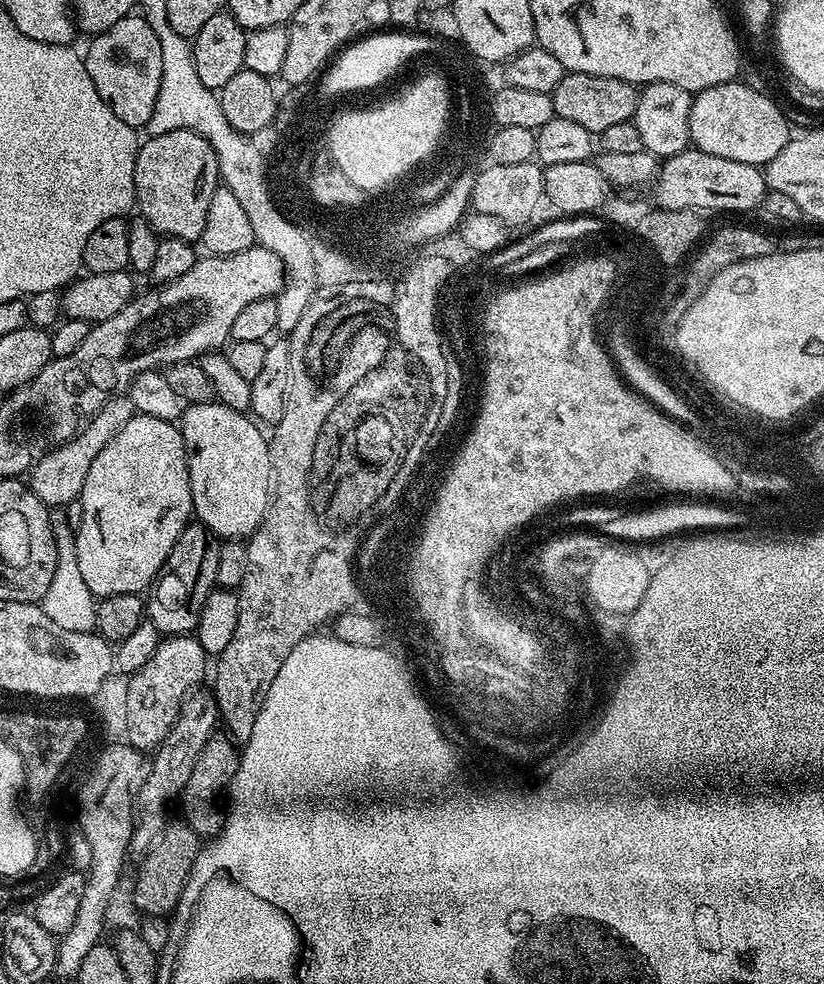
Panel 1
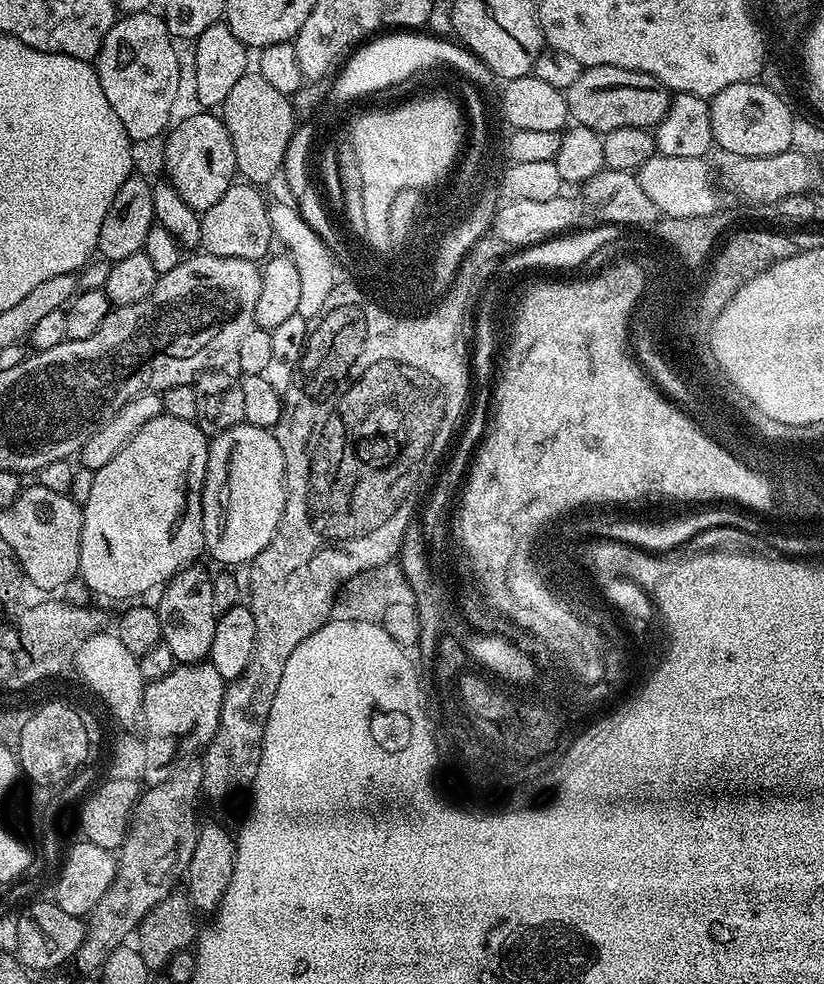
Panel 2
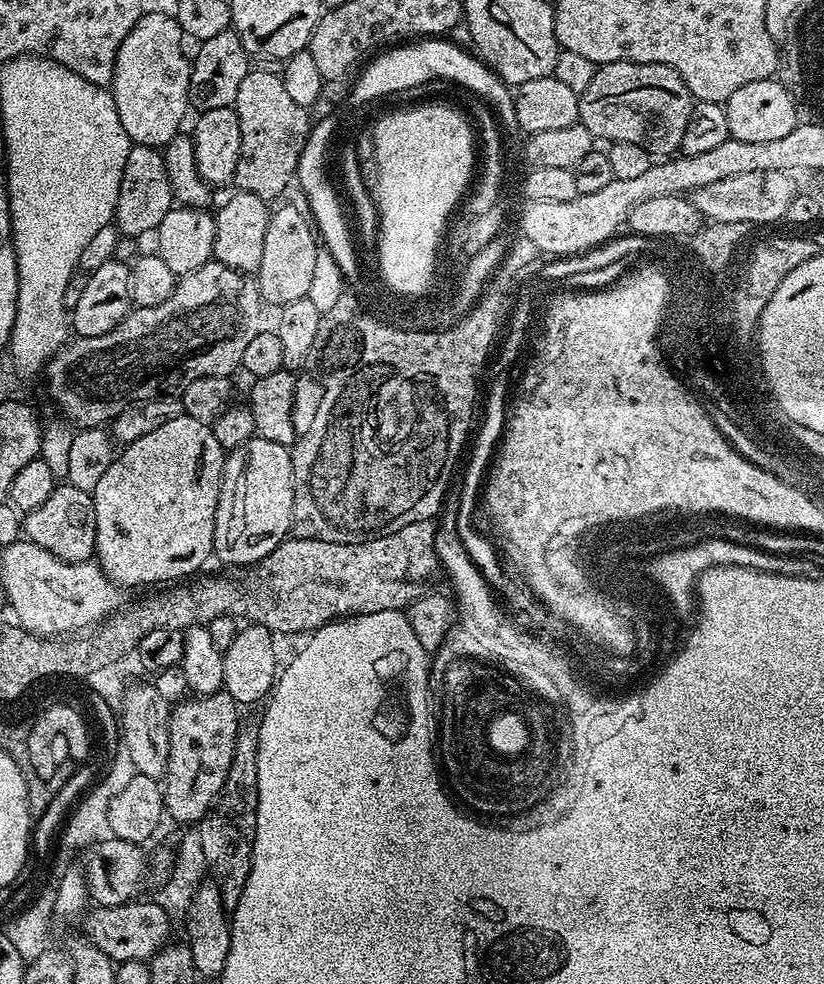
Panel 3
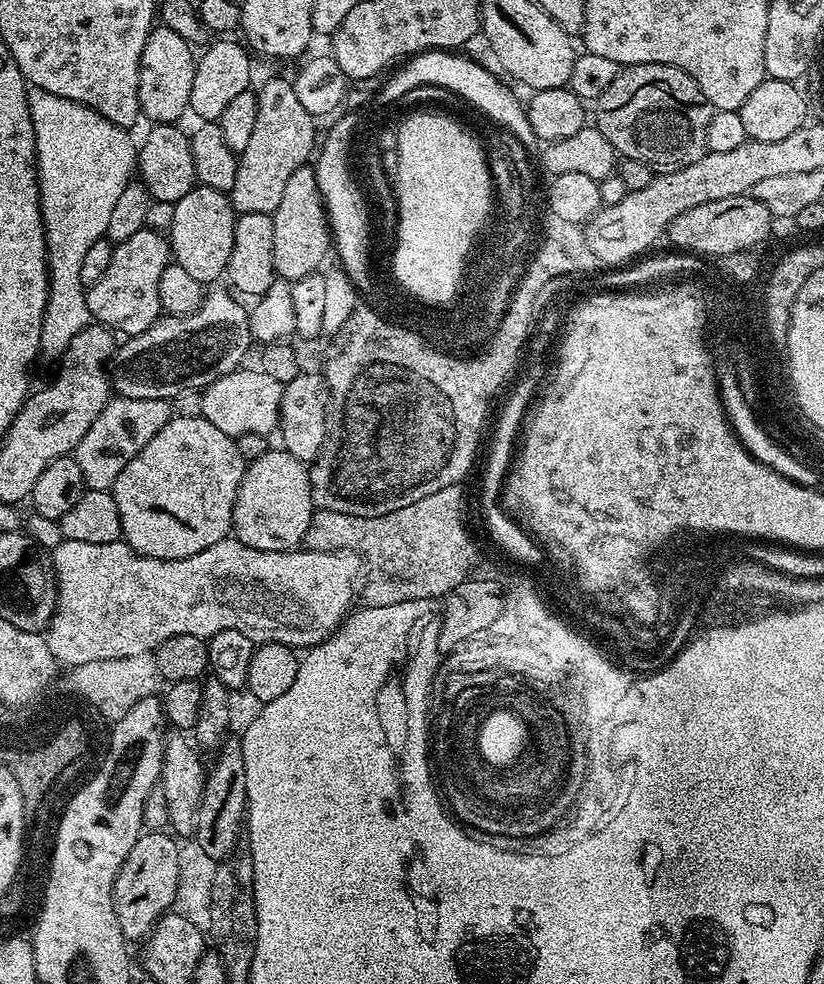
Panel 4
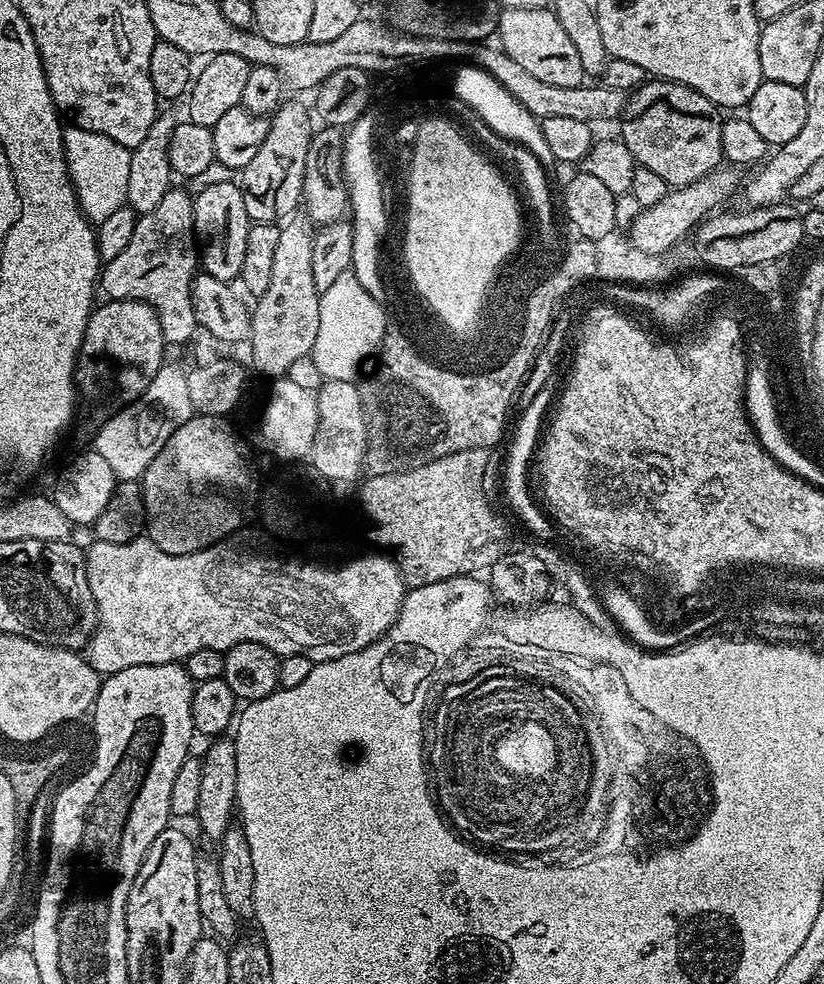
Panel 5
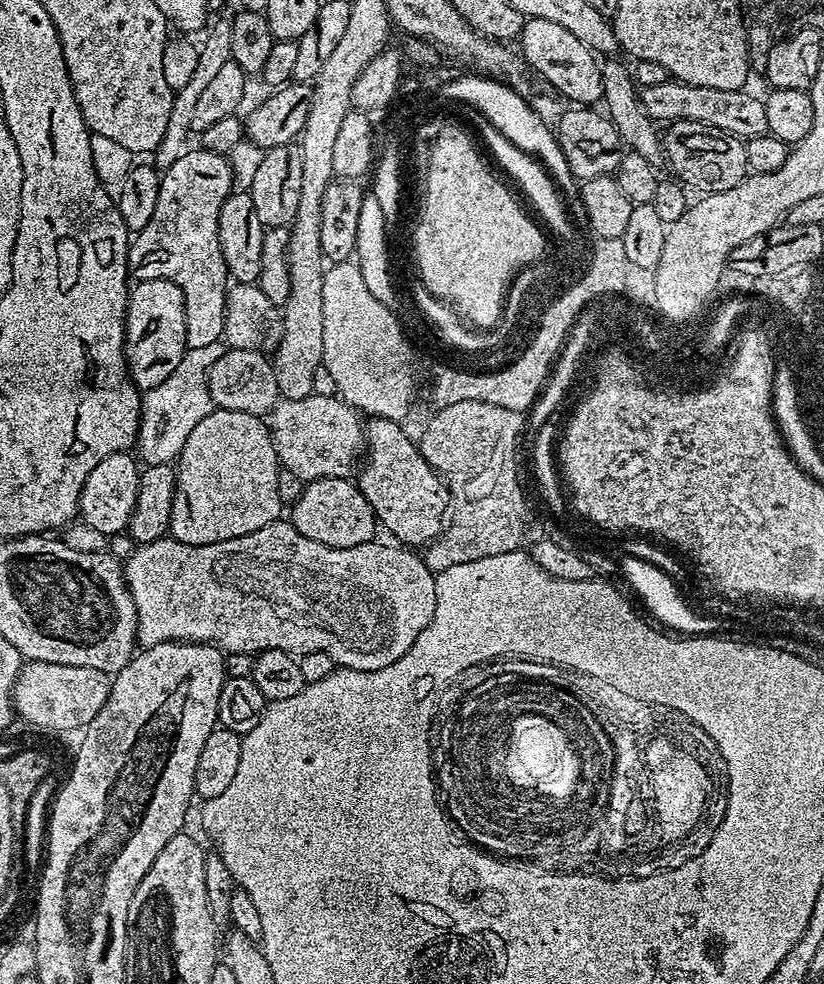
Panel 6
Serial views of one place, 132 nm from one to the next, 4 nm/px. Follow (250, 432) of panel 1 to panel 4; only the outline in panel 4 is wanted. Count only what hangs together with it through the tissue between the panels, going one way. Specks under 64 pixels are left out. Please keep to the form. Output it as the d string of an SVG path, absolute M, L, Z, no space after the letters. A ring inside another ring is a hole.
M269 450L245 467L242 486L238 490L238 498L232 515L232 532L235 539L241 540L246 546L254 546L254 550L290 552L303 545L304 535L312 521L313 511L312 487L305 461L294 458L283 450L277 450L277 452Z

